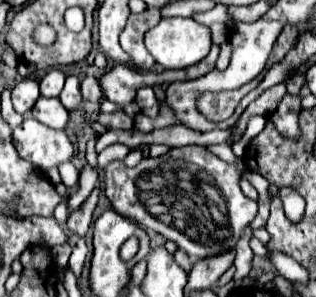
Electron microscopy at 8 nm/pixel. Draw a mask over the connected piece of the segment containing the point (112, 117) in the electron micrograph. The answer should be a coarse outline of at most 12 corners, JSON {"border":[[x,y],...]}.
{"border":[[101,112],[95,120],[111,129],[132,130],[125,112]]}

